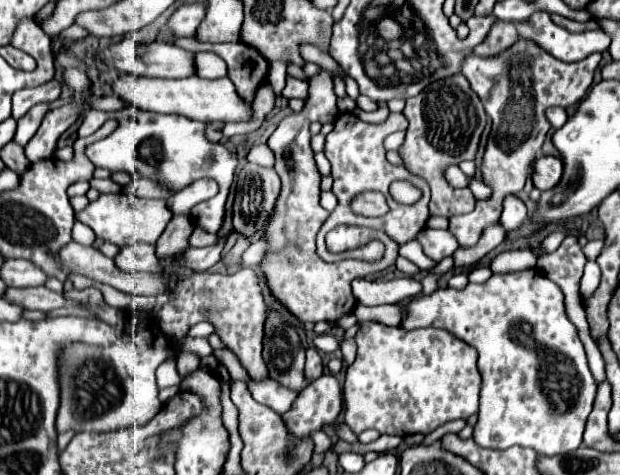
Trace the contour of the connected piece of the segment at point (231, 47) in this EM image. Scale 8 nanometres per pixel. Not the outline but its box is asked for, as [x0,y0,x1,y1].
[175,38,268,102]

